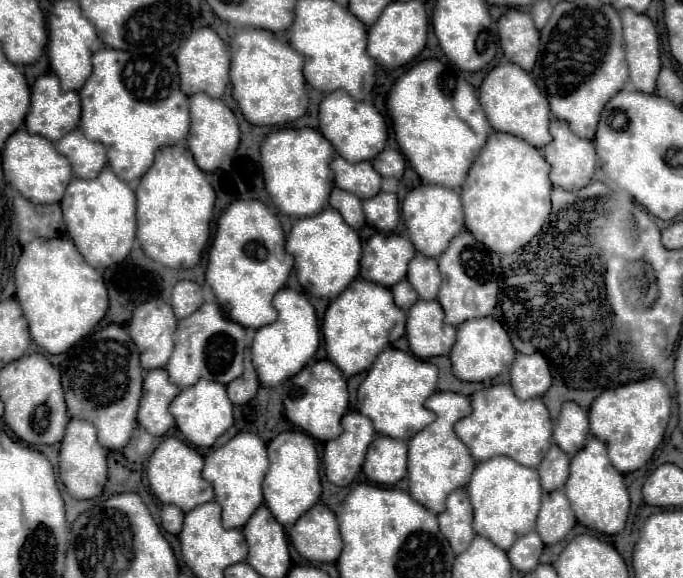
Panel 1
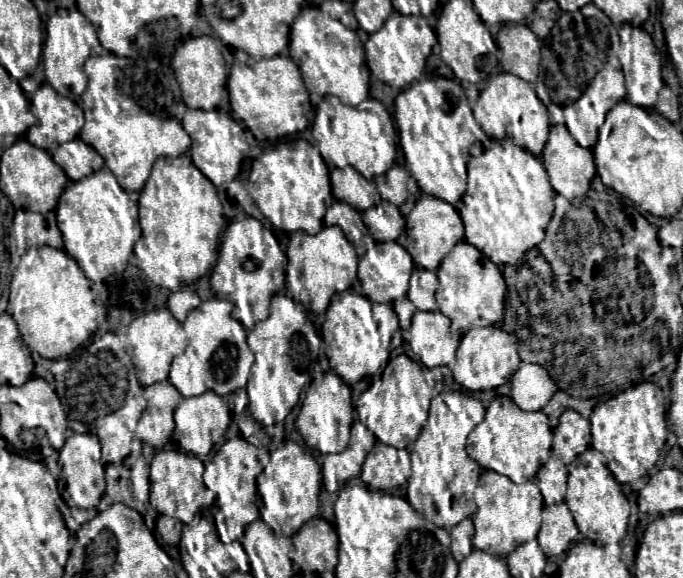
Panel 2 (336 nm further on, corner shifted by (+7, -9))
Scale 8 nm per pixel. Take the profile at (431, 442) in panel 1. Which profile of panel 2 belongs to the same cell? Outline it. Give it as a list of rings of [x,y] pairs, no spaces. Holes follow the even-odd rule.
[[[460,391],[434,395],[426,425],[420,437],[414,441],[408,497],[414,505],[418,501],[420,517],[430,519],[438,527],[454,527],[462,519],[476,513],[474,489],[478,485],[478,467],[466,453],[466,439],[468,433],[484,419],[484,413],[486,409],[480,401]],[[446,491],[448,495],[444,495]],[[426,499],[430,499],[432,503]]]

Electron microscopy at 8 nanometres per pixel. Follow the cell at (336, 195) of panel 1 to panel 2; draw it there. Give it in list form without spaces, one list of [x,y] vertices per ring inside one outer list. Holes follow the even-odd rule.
[[[334,201],[324,215],[326,225],[336,225],[344,231],[344,237],[348,237],[348,243],[358,245],[360,239],[368,233],[368,229],[362,223],[360,211],[352,209],[350,205],[344,205],[342,201]]]

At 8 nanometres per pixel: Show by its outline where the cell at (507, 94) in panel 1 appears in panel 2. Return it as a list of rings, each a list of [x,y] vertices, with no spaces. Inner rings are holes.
[[[500,73],[496,75],[488,87],[480,93],[474,109],[474,119],[478,123],[478,127],[492,139],[504,139],[504,137],[512,137],[516,141],[516,145],[526,147],[532,155],[540,155],[544,151],[546,145],[546,137],[548,137],[548,113],[546,113],[546,105],[536,97],[534,89],[518,79],[512,73]]]

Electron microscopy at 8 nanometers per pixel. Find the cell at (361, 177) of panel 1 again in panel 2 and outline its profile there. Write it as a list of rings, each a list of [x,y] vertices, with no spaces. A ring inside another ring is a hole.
[[[352,167],[334,169],[330,173],[332,181],[332,193],[338,201],[344,201],[352,205],[358,211],[366,211],[374,203],[380,201],[376,187],[372,181],[364,179],[360,173],[356,173]]]

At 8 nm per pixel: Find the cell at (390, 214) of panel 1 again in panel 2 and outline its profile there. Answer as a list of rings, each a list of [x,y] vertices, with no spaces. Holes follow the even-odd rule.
[[[382,201],[364,211],[364,225],[376,241],[396,241],[404,231],[404,217],[396,205]]]

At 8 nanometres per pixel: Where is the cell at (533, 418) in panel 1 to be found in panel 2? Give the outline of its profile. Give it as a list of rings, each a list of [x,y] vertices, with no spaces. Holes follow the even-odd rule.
[[[496,397],[488,405],[484,421],[470,433],[466,451],[482,469],[492,469],[522,483],[536,477],[538,469],[550,459],[550,447],[552,429],[540,411],[522,411],[510,397]]]

